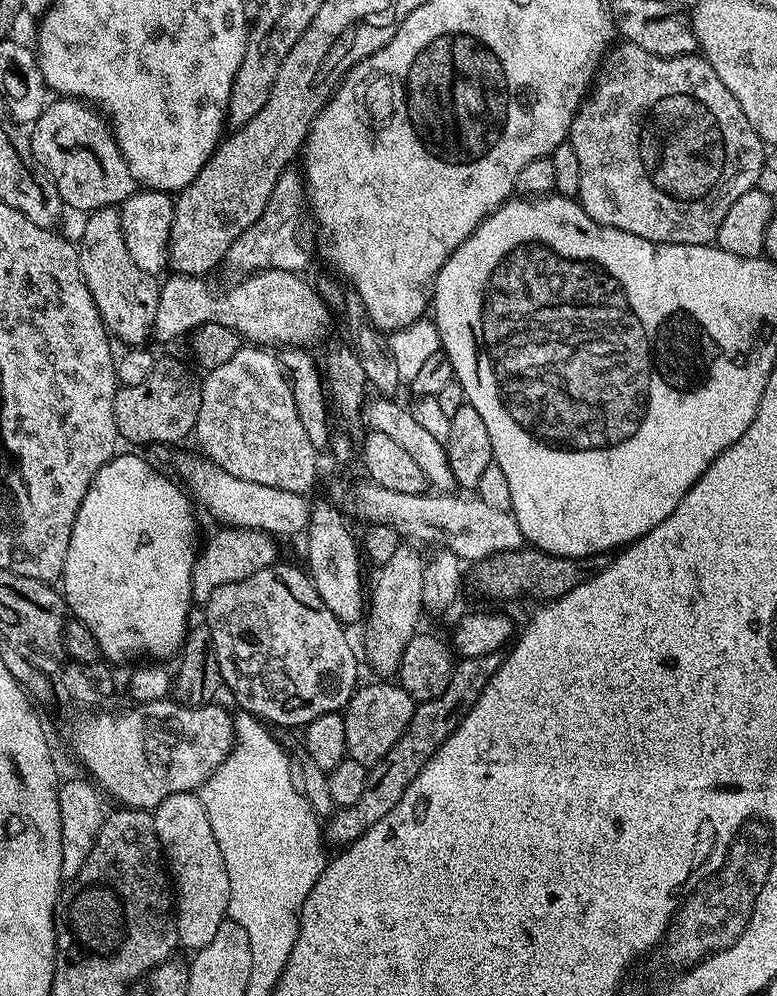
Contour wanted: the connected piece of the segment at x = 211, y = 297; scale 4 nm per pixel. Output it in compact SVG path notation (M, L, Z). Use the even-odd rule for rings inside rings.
M262 270L261 272L254 272L245 275L237 284L232 284L229 288L224 288L219 292L216 288L208 288L208 280L198 277L198 276L182 276L179 274L169 275L169 280L163 281L160 290L160 301L158 302L158 314L156 315L156 322L154 325L154 336L155 339L160 340L176 340L179 336L187 337L189 334L196 331L197 328L201 328L204 324L217 324L218 326L226 326L230 330L234 330L240 335L241 341L247 342L252 346L273 346L272 344L280 344L279 346L295 346L298 348L308 348L312 346L315 340L324 340L328 336L328 327L332 324L332 316L328 313L328 308L324 305L323 300L320 298L319 294L311 288L303 279L303 275L287 272L286 270Z

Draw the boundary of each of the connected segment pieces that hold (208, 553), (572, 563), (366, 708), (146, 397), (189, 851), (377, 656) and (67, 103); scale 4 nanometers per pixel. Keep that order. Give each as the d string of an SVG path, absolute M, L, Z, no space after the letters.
M224 526L208 541L203 541L196 561L192 567L192 598L197 605L207 604L210 594L218 590L218 586L226 586L230 582L238 582L242 578L250 578L250 574L258 574L258 570L266 570L277 563L277 541L266 532L255 532L252 528L233 528Z
M539 550L524 551L499 552L485 560L475 561L471 565L473 586L492 600L516 600L519 596L529 596L535 602L547 602L570 594L574 586L582 586L582 582L586 582L589 576L596 576L614 562L608 554L575 560L565 556L552 556Z
M396 682L361 683L348 700L348 707L343 709L346 728L347 759L362 762L365 766L377 764L402 738L406 726L410 726L417 701Z
M157 359L152 366L152 373L146 382L138 382L138 386L123 386L117 391L114 398L114 422L116 435L121 441L129 440L132 444L176 444L193 435L198 422L198 406L202 406L200 393L201 381L195 380L188 373L184 364L176 360Z
M196 792L170 794L170 798L166 798L154 809L152 821L154 830L158 834L160 851L170 873L170 884L174 889L177 943L182 948L190 948L190 951L197 952L210 944L218 932L218 926L222 926L222 922L228 916L230 877L226 874L226 862L222 862L222 850L218 850L218 842L210 826L210 818L206 818L206 806L202 806Z
M402 542L398 546L398 550L394 550L394 554L385 562L375 569L376 581L371 581L370 597L366 602L366 623L364 628L364 652L362 648L362 656L368 659L368 664L377 672L377 677L392 678L400 671L400 663L402 662L402 650L406 650L406 646L410 642L410 638L417 635L418 628L416 623L420 620L420 612L424 608L422 602L422 574L424 573L425 557L420 557L420 552L416 548L417 545L412 542Z
M56 98L44 108L44 113L30 125L30 139L32 142L32 157L40 164L40 169L54 182L58 194L69 209L83 214L91 214L97 208L110 208L123 205L128 197L138 191L134 174L126 166L116 144L116 135L112 133L112 126L95 107L85 101L71 98Z

